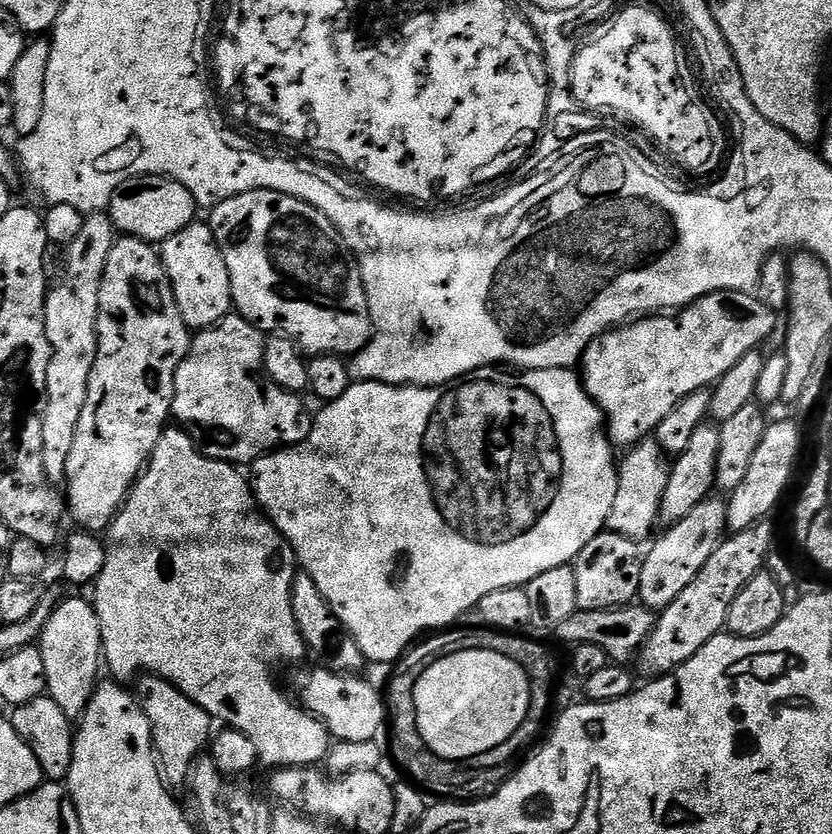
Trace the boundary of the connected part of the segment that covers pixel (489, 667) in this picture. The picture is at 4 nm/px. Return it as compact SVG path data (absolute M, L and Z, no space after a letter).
M462 650L461 652L445 652L443 656L438 657L435 662L422 674L422 678L418 678L418 686L414 686L414 706L418 710L418 730L422 734L422 738L426 742L426 746L430 746L430 750L434 754L438 754L447 760L455 760L457 762L467 762L476 754L483 754L492 751L496 747L506 742L511 735L514 734L523 720L527 716L528 707L531 704L532 683L528 680L526 670L522 670L522 666L518 666L518 662L514 662L510 658L506 658L506 654L498 654L494 650Z

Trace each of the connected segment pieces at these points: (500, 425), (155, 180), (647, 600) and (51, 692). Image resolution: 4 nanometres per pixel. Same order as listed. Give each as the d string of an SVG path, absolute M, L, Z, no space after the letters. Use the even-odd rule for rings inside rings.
M489 366L467 372L466 375L458 377L457 380L452 380L449 384L435 386L401 386L399 384L379 384L376 380L362 380L352 382L340 398L327 401L322 408L324 409L320 413L315 413L312 429L308 431L308 437L301 444L281 447L279 450L270 451L252 461L250 465L252 495L255 496L260 511L272 521L275 528L288 540L288 545L296 555L299 571L310 574L310 578L314 578L318 590L322 590L322 598L326 598L326 602L330 606L330 610L334 610L338 622L342 622L342 626L346 626L350 638L354 638L354 642L358 642L358 650L362 650L365 661L372 663L373 660L374 663L385 664L385 666L395 664L405 652L409 651L413 641L431 633L433 630L444 630L455 625L459 621L456 619L459 616L466 615L471 608L473 611L479 605L480 600L486 598L486 594L494 594L494 590L502 590L503 588L526 586L531 580L538 578L538 574L546 574L546 570L554 570L563 564L571 565L575 561L576 555L582 550L582 546L586 546L586 542L590 542L599 532L607 529L610 510L614 510L614 497L618 495L618 478L616 477L618 456L612 453L614 445L609 440L607 431L605 431L606 421L603 410L589 398L581 377L571 368L505 370L500 366Z
M139 176L118 186L106 211L117 233L149 242L163 242L197 219L198 205L186 186L167 176Z
M709 498L694 506L682 522L673 524L663 529L664 533L660 537L657 535L651 541L652 549L643 553L642 562L642 582L640 583L639 603L644 607L652 609L653 613L659 614L664 611L694 578L706 566L710 559L710 554L725 539L726 527L728 525L728 505L723 499ZM657 539L657 540L656 540ZM656 540L656 541L655 541Z
M63 600L57 603L50 622L38 641L42 662L46 665L46 694L73 721L84 715L102 672L102 634L95 607L84 600Z

